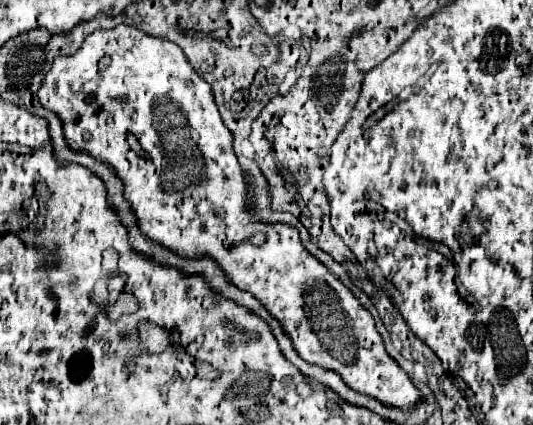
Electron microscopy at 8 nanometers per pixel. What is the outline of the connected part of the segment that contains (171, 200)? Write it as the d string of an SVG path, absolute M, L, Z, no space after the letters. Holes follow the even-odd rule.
M119 24L111 30L95 30L73 56L57 56L53 60L37 96L45 108L57 112L61 118L63 134L71 150L87 152L121 178L125 188L123 196L147 240L183 258L209 256L215 260L233 286L251 292L269 314L279 320L293 348L305 362L337 372L351 390L395 408L413 408L421 402L421 394L405 370L385 352L373 316L359 304L349 288L303 248L297 230L285 224L253 222L253 210L245 206L249 190L233 154L233 136L223 126L211 86L193 70L177 44L149 36L129 24ZM195 140L201 144L201 150L205 150L205 158L209 158L209 172L205 172ZM313 282L321 282L319 298L303 300L301 294L305 294Z

